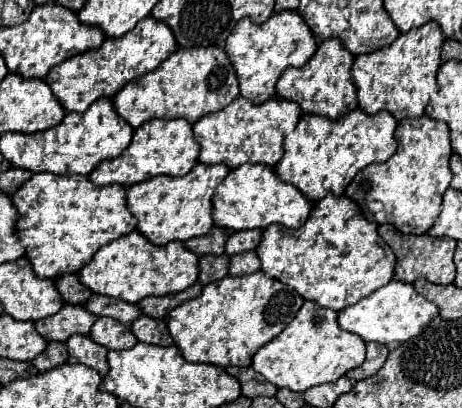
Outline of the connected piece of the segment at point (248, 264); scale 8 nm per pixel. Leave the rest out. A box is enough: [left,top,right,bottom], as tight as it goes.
[229,250,261,276]

